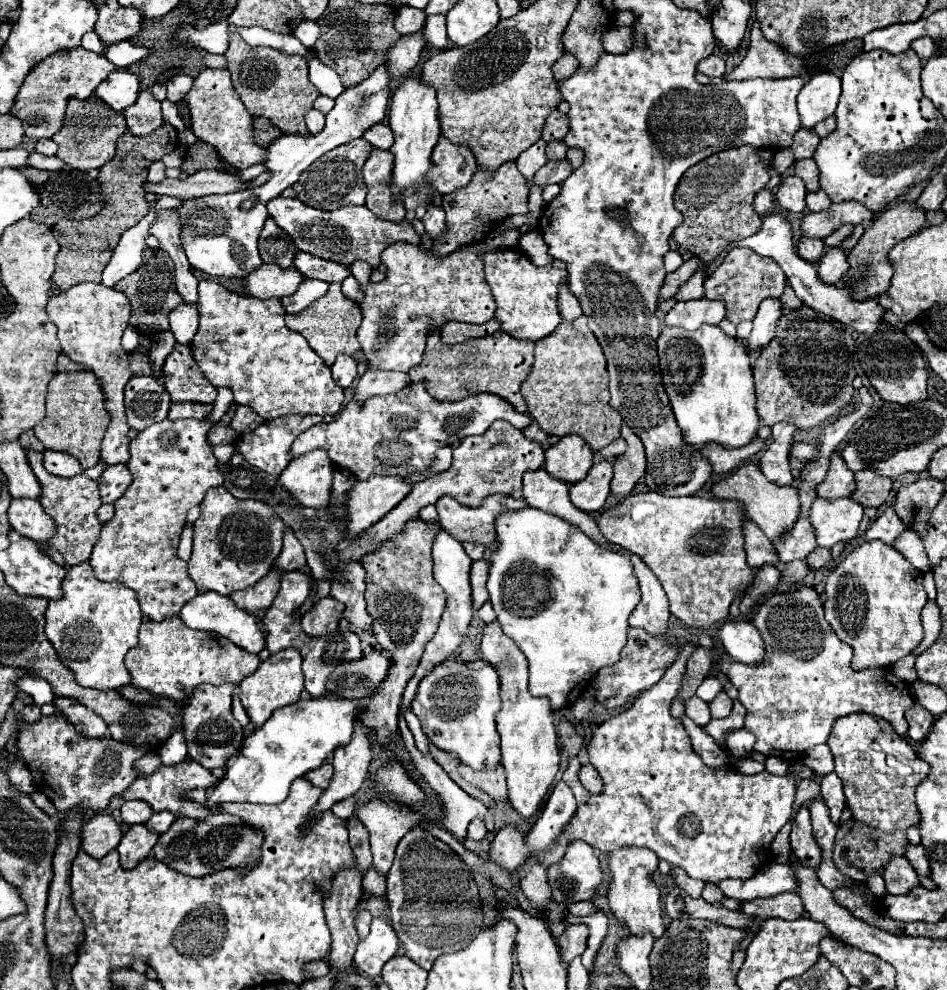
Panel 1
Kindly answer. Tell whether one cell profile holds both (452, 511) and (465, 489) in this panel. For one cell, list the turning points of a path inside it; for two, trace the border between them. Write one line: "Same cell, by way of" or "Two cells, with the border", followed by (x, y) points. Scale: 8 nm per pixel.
Two cells, with the border (435, 505), (440, 498), (452, 496), (452, 498), (455, 498), (464, 506), (480, 507), (483, 504), (484, 498), (495, 493), (510, 495)

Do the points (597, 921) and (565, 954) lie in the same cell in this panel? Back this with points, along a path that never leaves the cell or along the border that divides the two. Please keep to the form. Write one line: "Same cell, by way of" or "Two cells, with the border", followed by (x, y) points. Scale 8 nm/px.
Two cells, with the border (565, 927), (573, 926), (576, 924), (585, 924), (588, 927), (589, 934), (587, 939), (587, 946), (586, 950), (584, 950), (584, 953), (581, 957)

